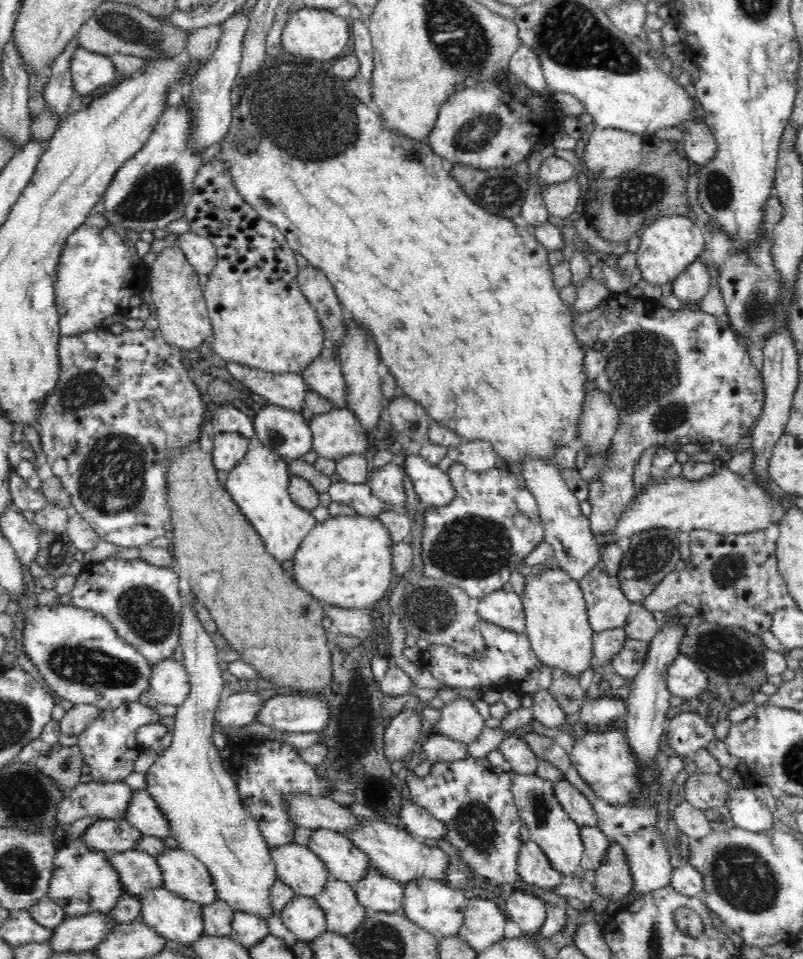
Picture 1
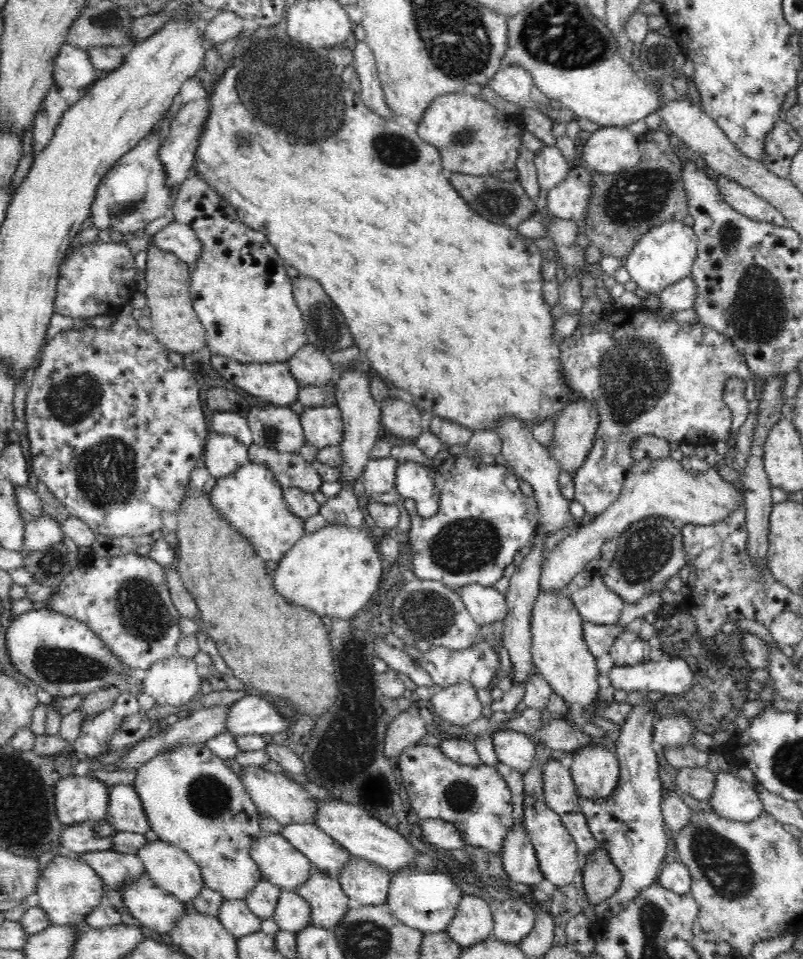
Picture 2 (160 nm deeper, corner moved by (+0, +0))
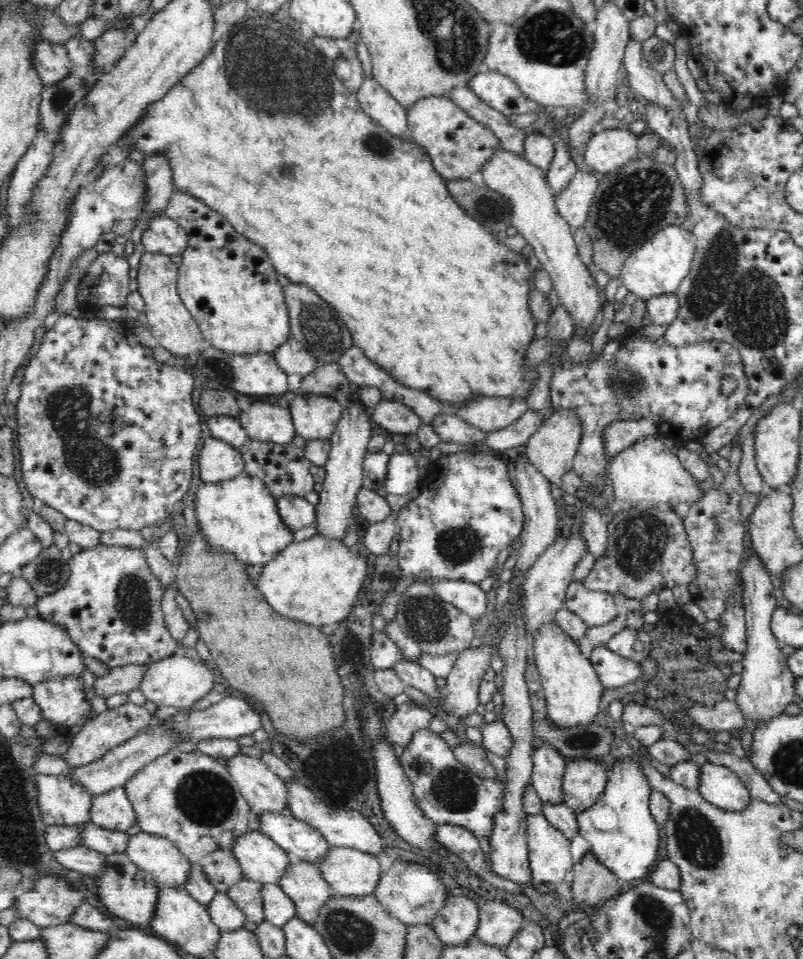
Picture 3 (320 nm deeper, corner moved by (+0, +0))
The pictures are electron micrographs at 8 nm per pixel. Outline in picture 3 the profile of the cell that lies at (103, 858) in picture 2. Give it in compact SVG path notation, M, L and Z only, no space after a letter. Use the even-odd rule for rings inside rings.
M84 845L72 846L64 850L52 852L54 859L68 870L84 872L88 876L96 876L102 872L102 853L96 852Z

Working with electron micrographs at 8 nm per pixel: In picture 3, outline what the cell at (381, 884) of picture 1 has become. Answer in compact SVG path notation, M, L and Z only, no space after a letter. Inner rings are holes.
M329 846L328 854L315 864L328 883L331 896L373 895L380 880L377 855L347 846Z

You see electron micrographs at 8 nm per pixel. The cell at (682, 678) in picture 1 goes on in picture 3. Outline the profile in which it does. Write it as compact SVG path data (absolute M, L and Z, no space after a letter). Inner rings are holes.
M605 644L596 647L588 658L604 687L626 686L643 676L638 663L610 651Z

